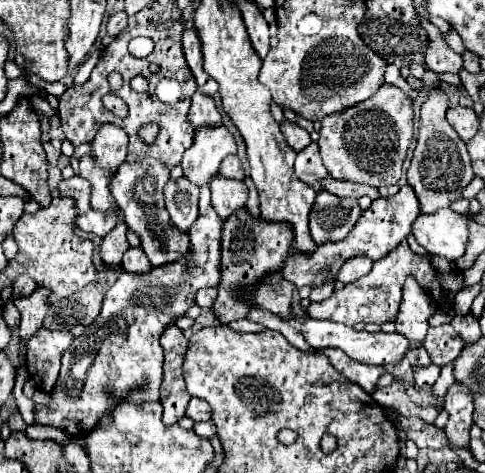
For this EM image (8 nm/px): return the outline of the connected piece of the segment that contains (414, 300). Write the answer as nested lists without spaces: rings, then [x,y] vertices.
[[[414,276],[406,278],[402,292],[404,296],[400,312],[396,316],[396,330],[412,342],[412,348],[418,348],[424,342],[428,320],[438,310],[438,306],[432,302],[428,292],[418,284],[418,280],[414,280]]]

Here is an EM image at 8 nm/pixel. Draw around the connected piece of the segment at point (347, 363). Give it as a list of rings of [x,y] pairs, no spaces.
[[[328,348],[328,350],[324,350],[324,354],[328,356],[330,364],[334,368],[338,368],[338,372],[342,372],[342,376],[346,376],[350,382],[362,386],[366,392],[372,392],[376,386],[376,380],[386,372],[384,368],[358,364],[356,360],[350,360],[350,356],[346,356],[342,350],[336,350],[336,348]]]

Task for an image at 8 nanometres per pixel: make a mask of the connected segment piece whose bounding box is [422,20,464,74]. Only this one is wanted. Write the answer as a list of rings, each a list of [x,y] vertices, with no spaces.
[[[422,20],[422,26],[428,30],[428,36],[430,36],[430,46],[428,46],[428,52],[426,52],[428,70],[438,72],[438,74],[444,74],[444,72],[460,74],[460,70],[464,68],[462,66],[462,56],[456,54],[446,44],[446,40],[442,38],[440,30],[434,24],[430,24],[428,20]]]

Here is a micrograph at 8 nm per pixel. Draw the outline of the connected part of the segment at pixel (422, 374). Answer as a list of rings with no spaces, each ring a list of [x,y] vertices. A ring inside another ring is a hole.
[[[428,364],[428,366],[414,366],[414,380],[418,386],[426,388],[426,386],[432,386],[436,382],[440,374],[440,368],[436,364]]]

